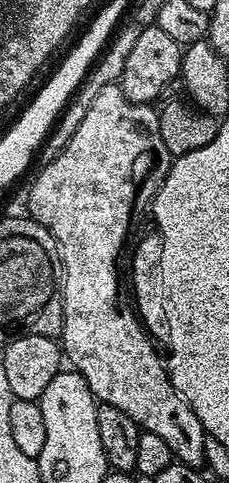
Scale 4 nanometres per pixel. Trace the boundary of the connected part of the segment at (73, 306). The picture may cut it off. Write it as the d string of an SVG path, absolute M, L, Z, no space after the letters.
M113 84L111 86L102 87L99 95L92 100L88 112L84 115L84 120L80 121L80 126L76 128L75 134L63 150L59 151L55 159L45 163L41 168L42 171L34 178L34 183L30 186L30 194L28 193L29 217L35 222L39 222L45 230L48 231L58 241L58 257L60 259L60 281L62 284L62 307L64 308L64 324L60 335L60 349L64 355L65 361L77 373L81 374L82 379L88 384L88 388L92 391L95 399L99 403L111 406L112 408L120 408L120 412L124 412L124 416L132 416L132 420L147 434L155 434L160 436L160 440L164 440L164 444L168 444L168 448L172 448L175 459L184 466L201 467L206 460L206 429L200 424L200 420L196 416L196 412L192 412L192 408L182 399L182 395L176 392L176 388L170 383L170 376L166 372L163 359L158 358L158 354L154 351L154 346L150 343L150 338L145 334L143 323L139 321L133 313L129 314L126 310L118 307L118 274L120 278L120 262L118 266L118 253L123 253L124 247L128 242L130 233L130 213L134 207L134 188L136 185L136 177L134 178L134 165L138 162L141 154L146 154L149 150L161 151L163 149L160 138L160 128L158 127L159 111L150 104L139 104L137 102L129 102L124 96L121 85Z

